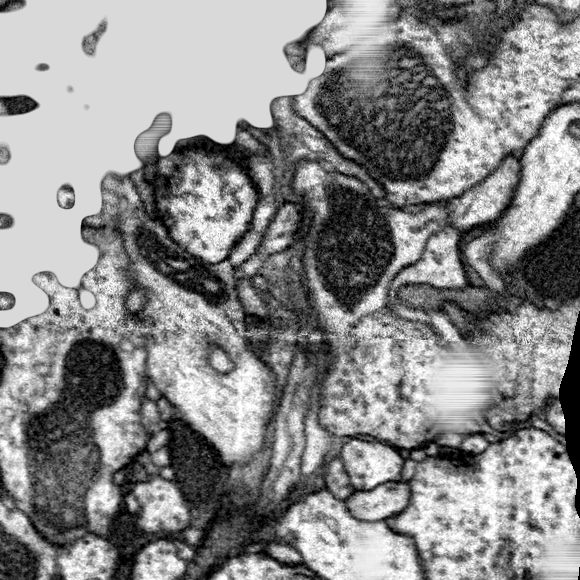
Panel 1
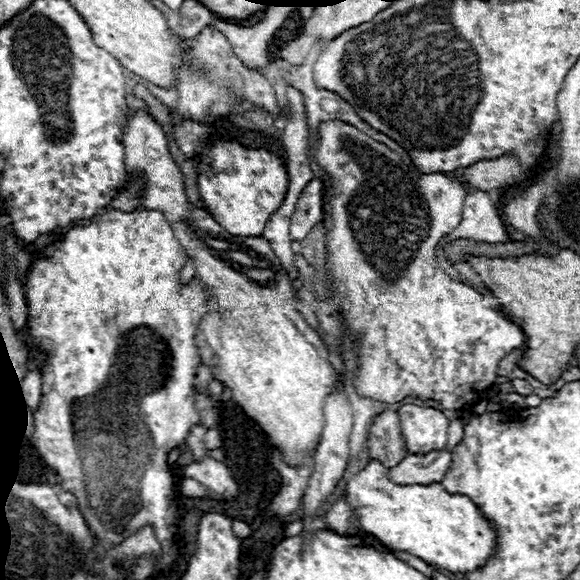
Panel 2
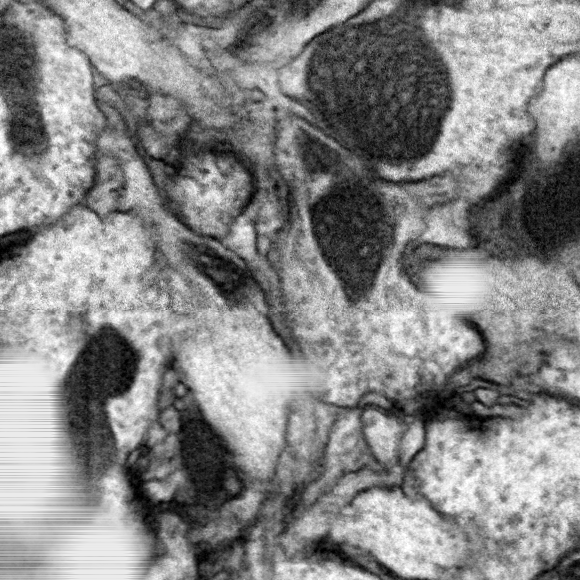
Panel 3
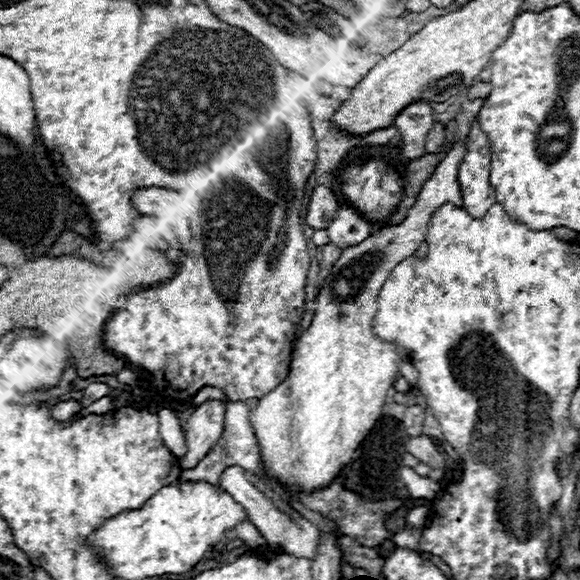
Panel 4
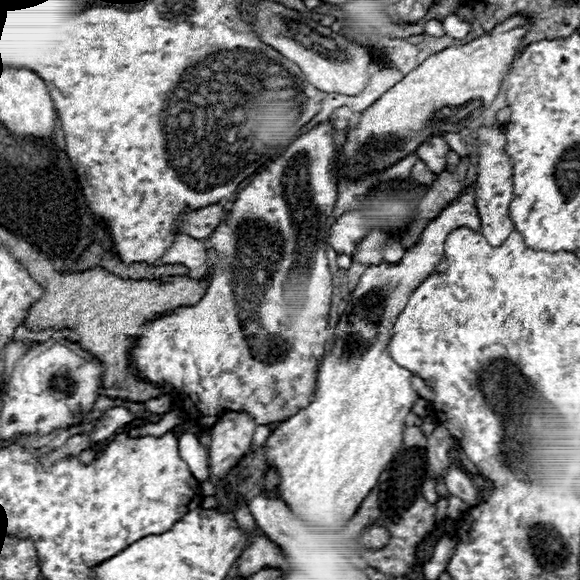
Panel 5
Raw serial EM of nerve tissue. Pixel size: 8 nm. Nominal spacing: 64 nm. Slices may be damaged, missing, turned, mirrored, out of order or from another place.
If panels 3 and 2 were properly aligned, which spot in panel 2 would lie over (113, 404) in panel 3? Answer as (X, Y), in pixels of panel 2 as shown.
(151, 403)

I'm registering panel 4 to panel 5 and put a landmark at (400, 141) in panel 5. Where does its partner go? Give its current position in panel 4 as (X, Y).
(382, 117)

